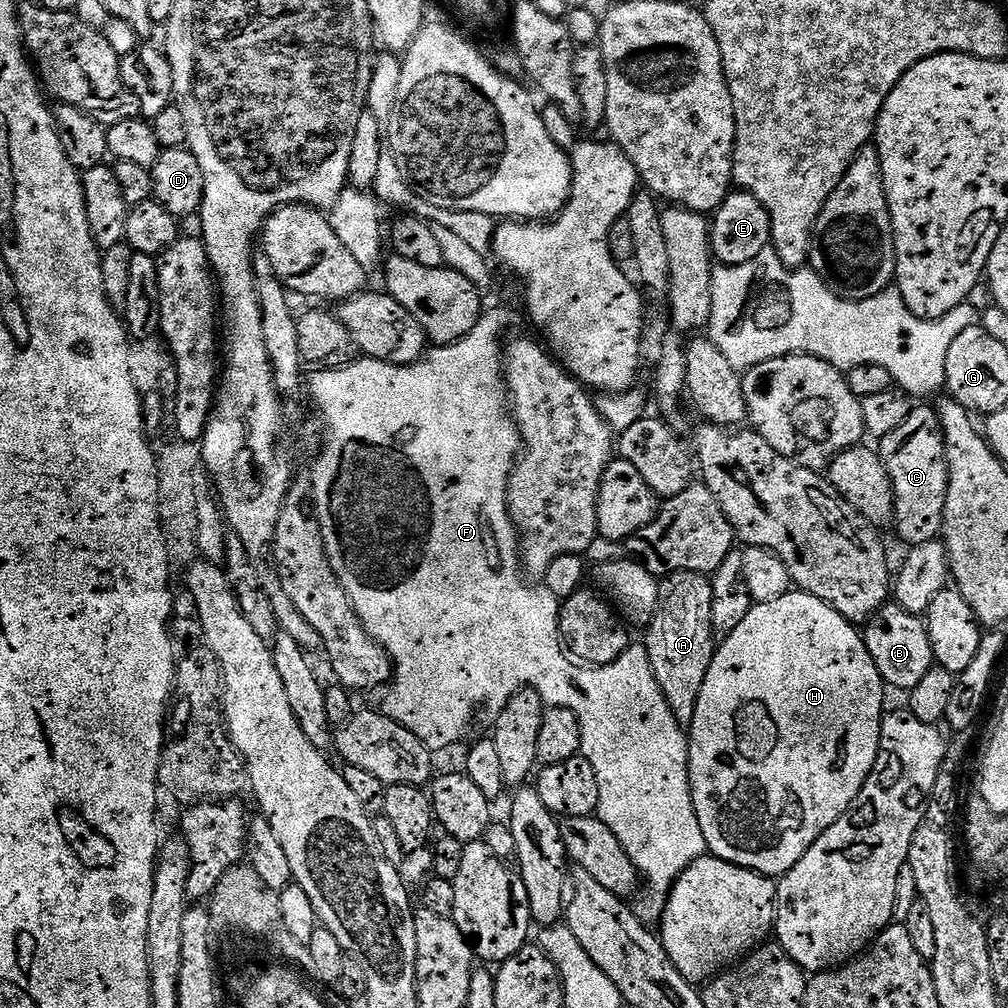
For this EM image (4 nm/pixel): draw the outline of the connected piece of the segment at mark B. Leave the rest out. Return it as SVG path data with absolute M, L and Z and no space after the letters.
M885 606L875 612L867 621L866 627L868 629L862 632L864 647L881 681L889 689L897 688L903 694L911 693L912 688L918 686L918 682L922 682L922 678L926 678L928 671L934 667L932 643L925 621L901 608Z

